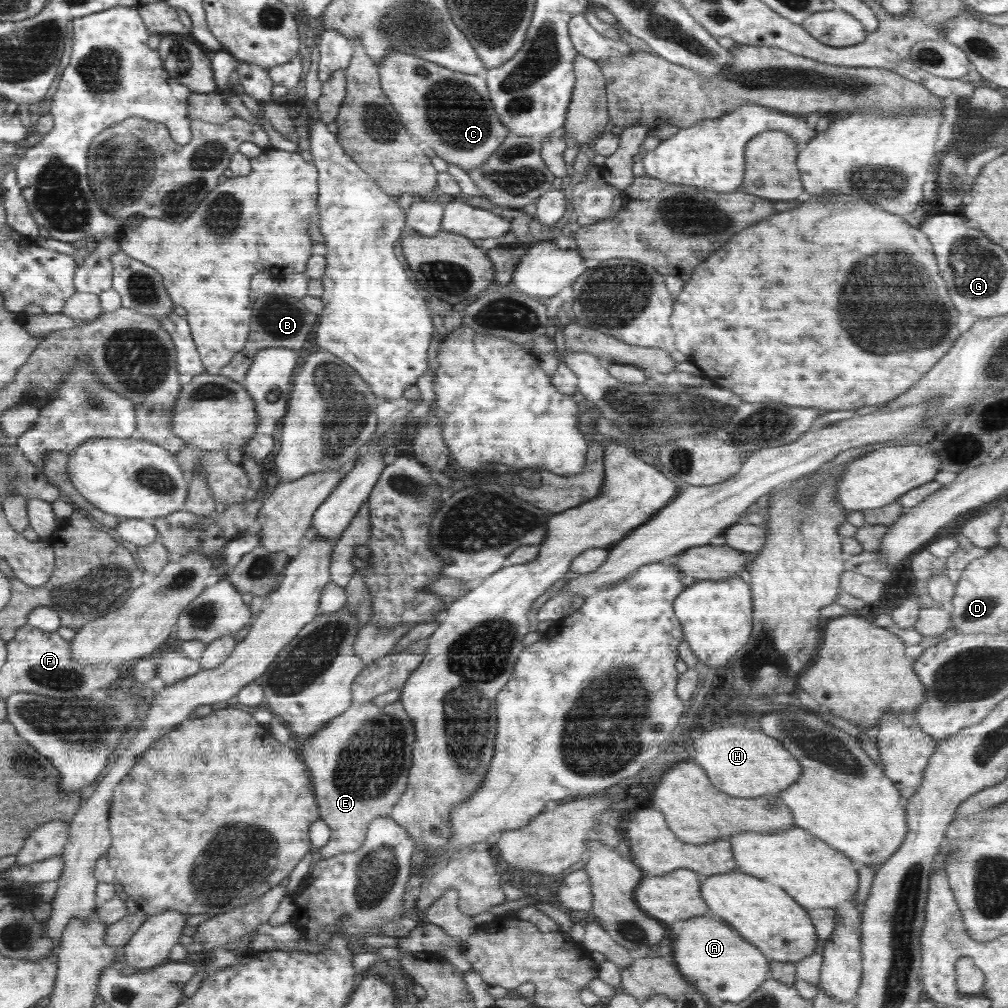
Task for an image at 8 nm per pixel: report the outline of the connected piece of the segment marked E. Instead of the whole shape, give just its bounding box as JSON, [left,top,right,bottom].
[299,648,424,859]

